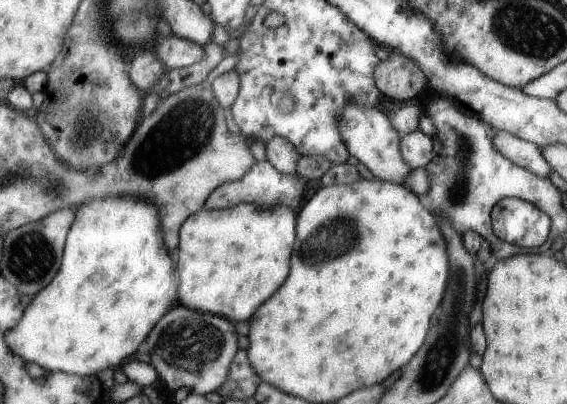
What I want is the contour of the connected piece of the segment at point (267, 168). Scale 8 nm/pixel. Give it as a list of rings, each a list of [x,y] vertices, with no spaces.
[[[269,160],[256,161],[245,172],[240,180],[222,183],[213,190],[204,203],[207,211],[222,210],[236,206],[237,204],[253,204],[258,208],[269,209],[275,206],[292,207],[296,210],[303,193],[303,181],[297,177],[291,177],[283,172],[277,171]]]

